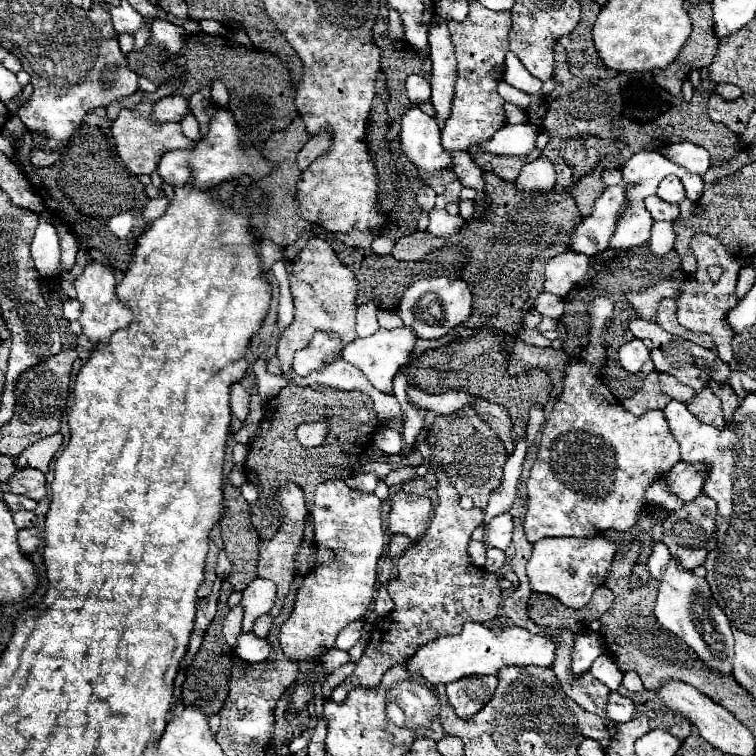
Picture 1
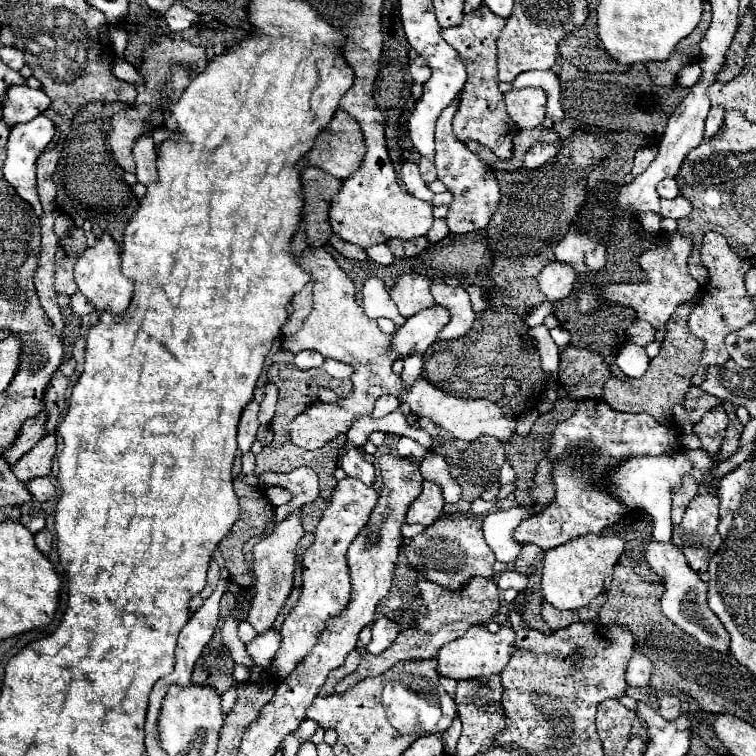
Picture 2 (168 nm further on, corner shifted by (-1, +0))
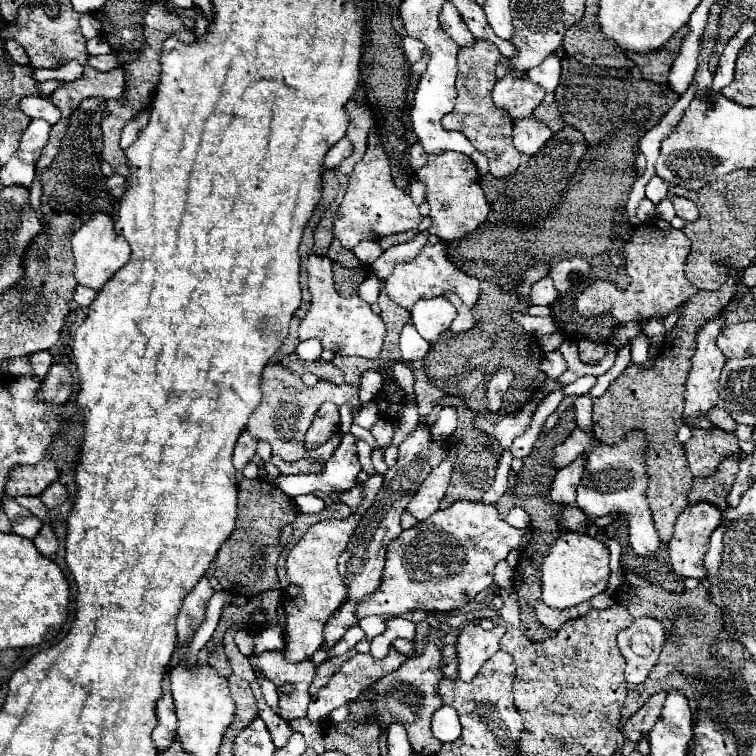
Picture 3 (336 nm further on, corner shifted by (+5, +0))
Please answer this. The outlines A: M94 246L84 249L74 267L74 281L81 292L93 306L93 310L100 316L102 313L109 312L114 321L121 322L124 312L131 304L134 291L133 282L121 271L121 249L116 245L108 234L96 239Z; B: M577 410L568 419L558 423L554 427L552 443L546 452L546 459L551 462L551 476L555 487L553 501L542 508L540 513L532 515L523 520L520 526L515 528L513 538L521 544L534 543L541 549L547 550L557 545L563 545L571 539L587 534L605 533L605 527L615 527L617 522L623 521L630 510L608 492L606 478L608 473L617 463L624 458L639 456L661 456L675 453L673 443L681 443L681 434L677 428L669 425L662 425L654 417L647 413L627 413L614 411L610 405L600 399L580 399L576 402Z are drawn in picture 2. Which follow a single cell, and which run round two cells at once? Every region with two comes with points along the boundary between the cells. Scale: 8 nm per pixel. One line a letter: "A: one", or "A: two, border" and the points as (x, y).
A: one
B: one

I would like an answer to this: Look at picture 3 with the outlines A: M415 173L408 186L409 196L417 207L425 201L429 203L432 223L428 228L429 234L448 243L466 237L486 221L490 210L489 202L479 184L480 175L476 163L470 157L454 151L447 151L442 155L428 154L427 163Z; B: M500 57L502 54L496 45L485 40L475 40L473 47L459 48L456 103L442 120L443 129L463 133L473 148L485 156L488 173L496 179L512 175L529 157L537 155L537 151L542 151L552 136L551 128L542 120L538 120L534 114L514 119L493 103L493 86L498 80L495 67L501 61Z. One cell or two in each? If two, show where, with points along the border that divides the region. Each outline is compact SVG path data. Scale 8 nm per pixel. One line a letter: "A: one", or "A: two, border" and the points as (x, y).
A: two, border (416, 175), (415, 177), (424, 186), (425, 200)
B: two, border (514, 119), (511, 130), (512, 144), (521, 152), (525, 152), (530, 156)

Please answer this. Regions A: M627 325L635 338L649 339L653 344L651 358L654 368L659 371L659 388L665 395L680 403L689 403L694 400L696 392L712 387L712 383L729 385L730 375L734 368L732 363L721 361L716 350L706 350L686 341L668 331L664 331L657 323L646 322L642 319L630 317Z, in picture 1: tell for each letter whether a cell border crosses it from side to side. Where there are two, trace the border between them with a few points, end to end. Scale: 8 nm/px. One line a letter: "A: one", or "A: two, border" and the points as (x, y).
A: two, border (659, 373), (670, 374), (683, 384), (697, 391)

